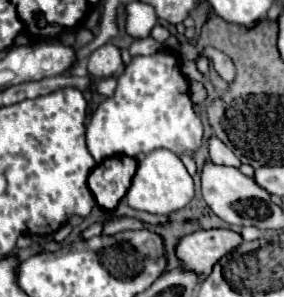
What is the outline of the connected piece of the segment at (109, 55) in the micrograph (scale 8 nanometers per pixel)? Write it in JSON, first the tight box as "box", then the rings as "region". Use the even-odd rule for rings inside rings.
{"box":[88,43,122,79],"region":[[[104,43],[96,51],[92,51],[88,59],[88,71],[94,79],[106,79],[116,75],[116,71],[122,69],[122,57],[120,49],[112,43]]]}

